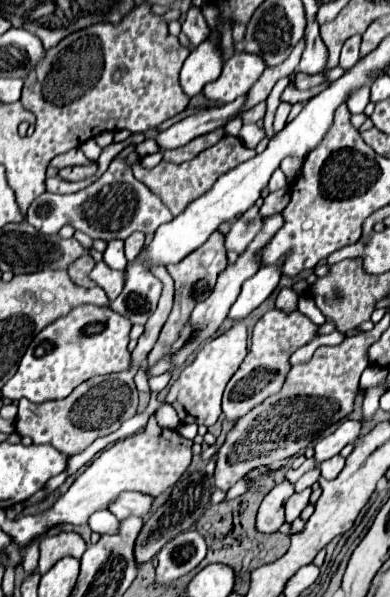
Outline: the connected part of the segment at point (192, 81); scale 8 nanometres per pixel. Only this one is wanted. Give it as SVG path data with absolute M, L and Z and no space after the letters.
M204 40L198 48L190 52L182 70L180 70L180 86L192 98L202 92L204 84L218 78L222 70L220 46L216 48L212 42Z

